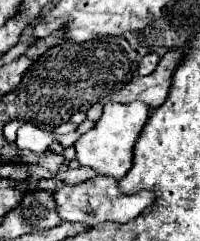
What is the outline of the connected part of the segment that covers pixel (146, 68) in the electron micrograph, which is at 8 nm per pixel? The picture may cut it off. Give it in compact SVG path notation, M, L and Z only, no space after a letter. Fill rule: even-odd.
M150 52L150 54L146 54L146 56L140 60L138 74L140 74L140 76L148 76L148 74L152 74L152 72L156 70L156 64L158 64L158 60L160 60L160 56L158 56L156 52Z

